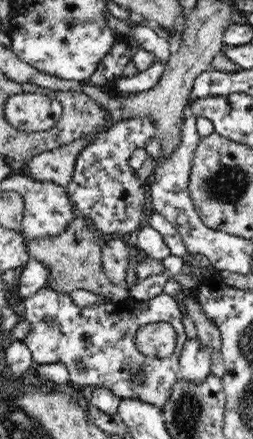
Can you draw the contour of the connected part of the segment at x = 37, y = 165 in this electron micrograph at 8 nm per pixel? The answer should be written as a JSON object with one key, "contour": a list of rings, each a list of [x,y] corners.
{"contour":[[[94,132],[86,134],[79,140],[32,157],[25,163],[22,175],[28,175],[33,180],[52,181],[56,185],[66,187],[73,177],[79,153],[82,153],[82,149],[88,143],[92,143],[96,134]]]}

